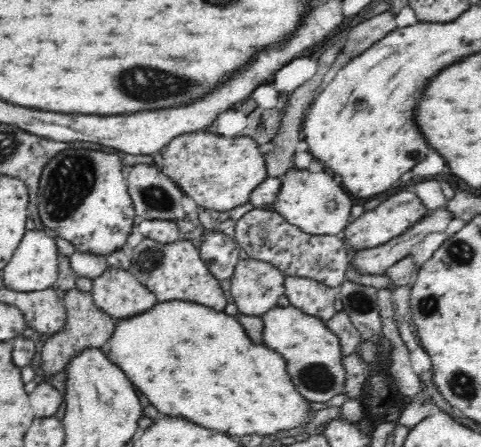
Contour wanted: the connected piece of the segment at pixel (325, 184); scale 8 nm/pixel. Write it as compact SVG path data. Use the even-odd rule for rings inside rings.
M290 168L283 173L281 189L273 201L275 211L283 216L291 226L299 227L311 235L336 236L344 231L351 218L352 194L342 184L340 175L327 174L324 169L309 172L307 169Z

